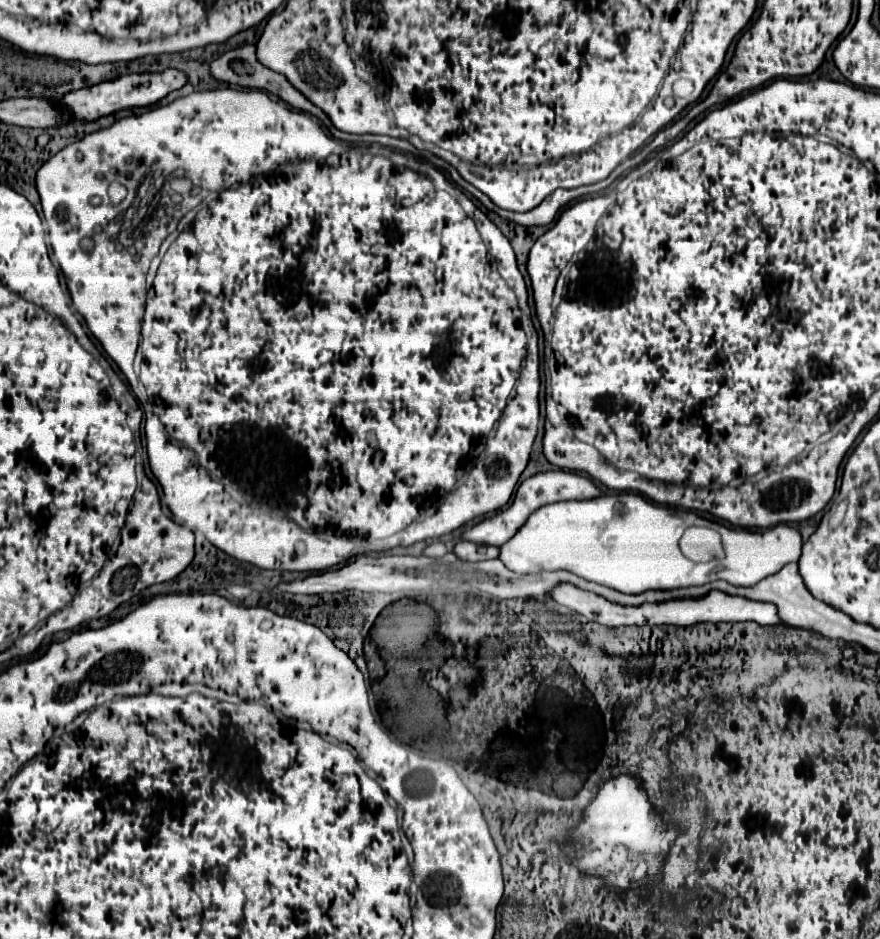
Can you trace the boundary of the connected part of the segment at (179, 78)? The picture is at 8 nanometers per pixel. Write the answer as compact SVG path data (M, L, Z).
M166 68L156 74L148 74L148 72L146 74L126 74L116 80L94 84L90 88L72 90L62 98L62 104L66 104L66 108L72 108L72 112L80 112L78 120L98 120L100 116L108 116L108 114L114 114L124 108L154 106L170 92L182 88L186 82L188 82L188 76L176 68Z

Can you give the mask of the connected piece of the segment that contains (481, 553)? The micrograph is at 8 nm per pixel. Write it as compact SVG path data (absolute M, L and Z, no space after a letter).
M462 540L454 546L454 552L458 558L468 560L468 562L476 562L476 560L490 560L490 558L498 558L498 548L496 546L486 546L486 544L476 544L470 540Z

